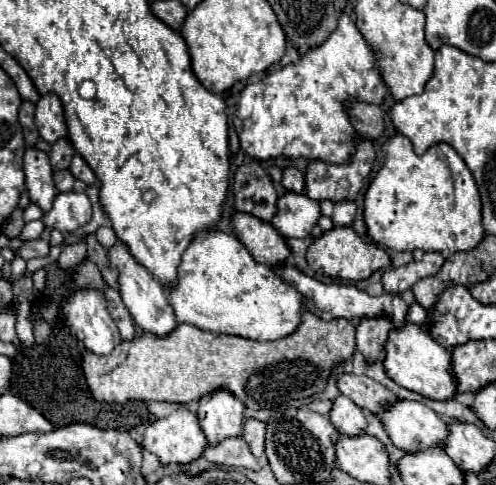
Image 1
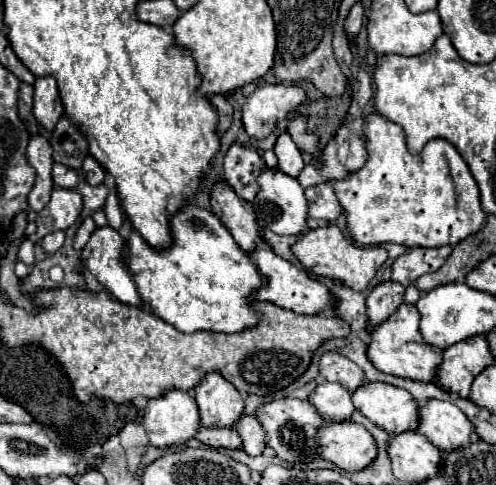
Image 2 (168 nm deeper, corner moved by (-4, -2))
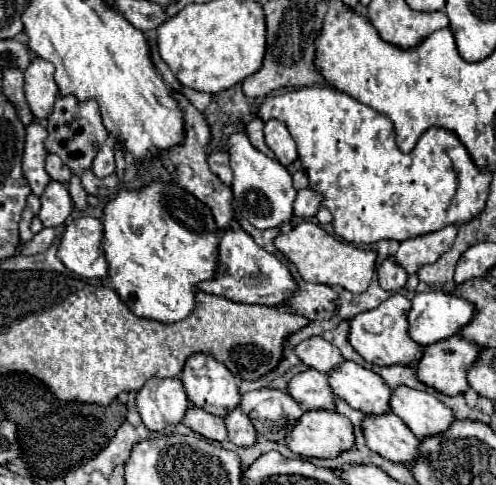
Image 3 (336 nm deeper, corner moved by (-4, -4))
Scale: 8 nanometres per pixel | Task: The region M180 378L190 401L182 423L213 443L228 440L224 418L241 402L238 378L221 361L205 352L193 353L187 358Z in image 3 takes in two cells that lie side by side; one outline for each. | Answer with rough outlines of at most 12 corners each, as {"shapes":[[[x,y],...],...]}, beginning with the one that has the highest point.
{"shapes":[[[210,353],[190,355],[180,378],[190,404],[225,418],[238,378]],[[189,404],[182,423],[213,443],[228,440],[224,418]]]}

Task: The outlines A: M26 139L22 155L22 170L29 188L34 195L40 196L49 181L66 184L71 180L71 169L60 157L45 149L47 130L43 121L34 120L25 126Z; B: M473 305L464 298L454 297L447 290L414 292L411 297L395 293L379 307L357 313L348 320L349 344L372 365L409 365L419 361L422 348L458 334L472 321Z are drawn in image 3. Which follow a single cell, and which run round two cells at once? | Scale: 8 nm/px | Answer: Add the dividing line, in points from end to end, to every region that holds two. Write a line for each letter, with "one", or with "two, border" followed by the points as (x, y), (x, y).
A: two, border (48, 153), (44, 159), (44, 170), (51, 180)
B: two, border (410, 297), (410, 307), (406, 313), (407, 332), (421, 348)

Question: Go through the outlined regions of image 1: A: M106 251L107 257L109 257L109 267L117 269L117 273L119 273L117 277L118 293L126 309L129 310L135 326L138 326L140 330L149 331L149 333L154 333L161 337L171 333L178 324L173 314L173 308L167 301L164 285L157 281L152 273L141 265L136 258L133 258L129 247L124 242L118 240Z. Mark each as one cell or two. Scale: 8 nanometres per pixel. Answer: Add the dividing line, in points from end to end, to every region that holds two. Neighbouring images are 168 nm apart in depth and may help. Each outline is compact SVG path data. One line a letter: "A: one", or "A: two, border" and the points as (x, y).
A: one

